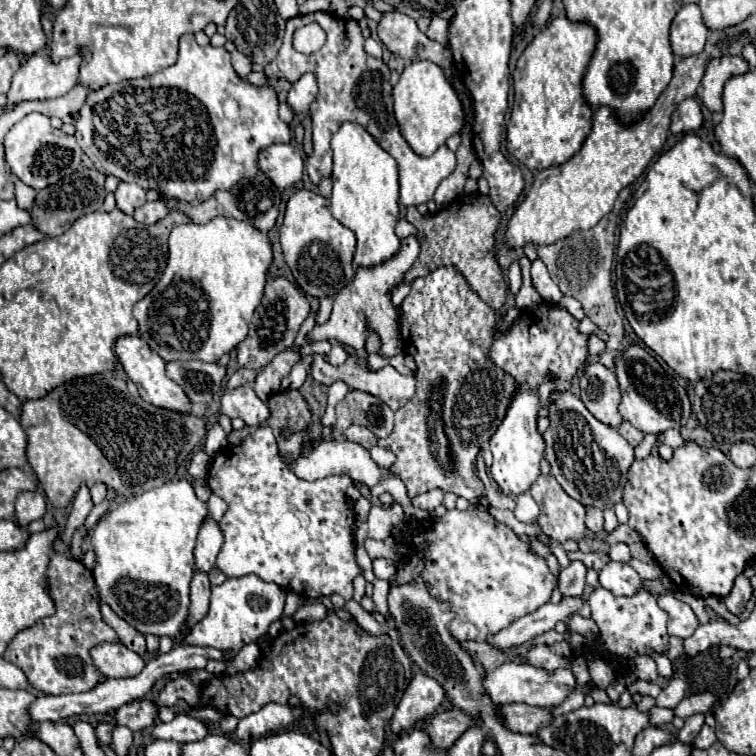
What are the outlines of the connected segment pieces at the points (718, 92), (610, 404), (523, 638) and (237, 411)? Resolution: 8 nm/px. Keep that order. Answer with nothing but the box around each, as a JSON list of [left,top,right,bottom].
[[702,54,748,112],[580,362,620,428],[484,598,582,650],[222,384,270,426]]

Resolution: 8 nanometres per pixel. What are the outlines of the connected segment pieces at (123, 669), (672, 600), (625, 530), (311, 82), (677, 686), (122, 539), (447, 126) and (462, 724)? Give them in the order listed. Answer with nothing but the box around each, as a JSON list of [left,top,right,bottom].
[[92,642,146,678],[658,594,698,638],[608,526,644,544],[288,74,318,112],[656,678,686,710],[90,480,208,640],[392,60,464,156],[428,710,480,748]]

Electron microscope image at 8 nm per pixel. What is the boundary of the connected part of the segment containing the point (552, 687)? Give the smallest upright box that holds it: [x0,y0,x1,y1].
[484,662,576,708]

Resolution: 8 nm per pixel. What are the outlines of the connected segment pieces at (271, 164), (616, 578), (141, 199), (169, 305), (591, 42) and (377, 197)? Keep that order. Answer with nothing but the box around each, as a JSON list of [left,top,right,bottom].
[[260,144,304,190],[600,562,642,596],[114,182,146,216],[134,218,272,362],[506,16,596,170],[330,122,400,266]]

